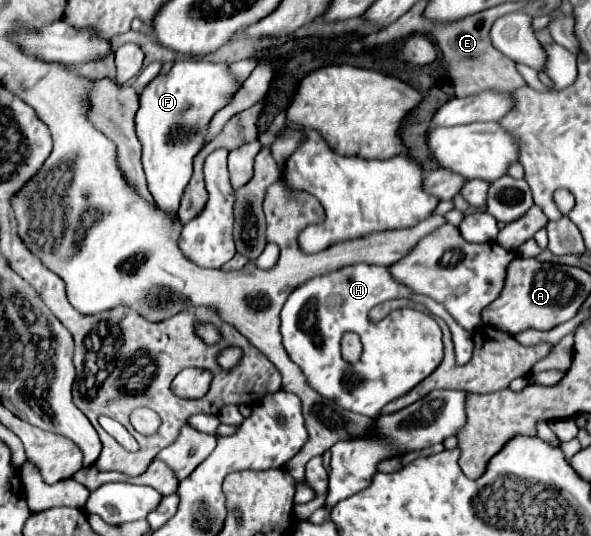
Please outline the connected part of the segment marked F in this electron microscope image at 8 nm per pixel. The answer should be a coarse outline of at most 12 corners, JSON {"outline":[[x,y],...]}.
{"outline":[[176,61],[140,95],[136,131],[158,207],[176,221],[228,65]]}

